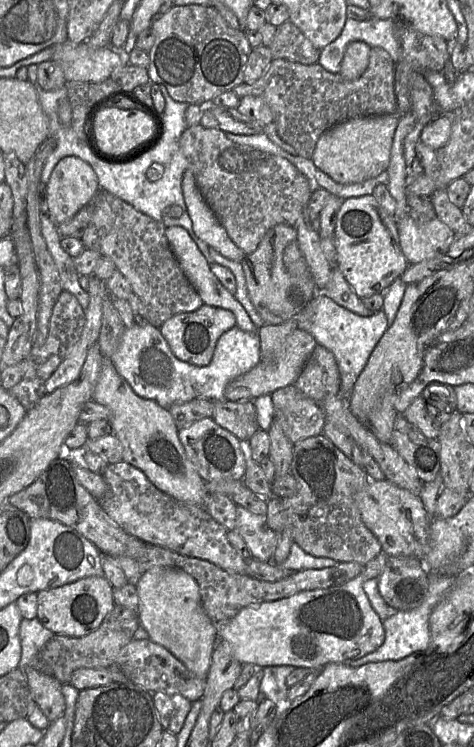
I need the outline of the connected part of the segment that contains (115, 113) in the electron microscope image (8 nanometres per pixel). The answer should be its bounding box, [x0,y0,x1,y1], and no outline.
[95,107,160,153]

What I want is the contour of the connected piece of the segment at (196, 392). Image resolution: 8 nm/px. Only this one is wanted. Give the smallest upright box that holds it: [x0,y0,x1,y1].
[110,323,260,409]

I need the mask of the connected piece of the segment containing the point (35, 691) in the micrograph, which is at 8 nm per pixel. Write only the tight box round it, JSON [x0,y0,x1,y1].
[24,668,65,722]

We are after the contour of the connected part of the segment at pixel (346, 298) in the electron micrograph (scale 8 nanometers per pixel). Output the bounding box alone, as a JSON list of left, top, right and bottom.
[322,266,374,317]

